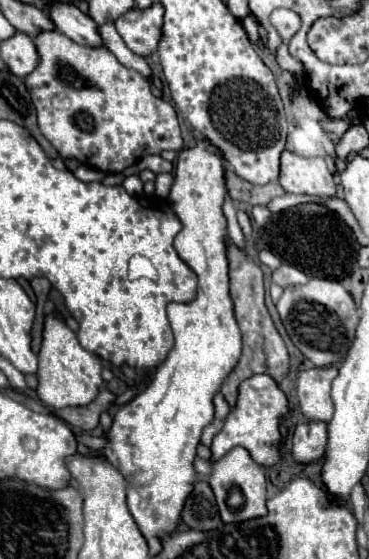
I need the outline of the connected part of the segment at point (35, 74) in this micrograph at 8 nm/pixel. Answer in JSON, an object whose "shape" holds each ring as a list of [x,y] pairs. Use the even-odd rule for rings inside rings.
{"shape":[[[42,31],[34,37],[34,43],[38,55],[42,55],[42,63],[26,77],[26,87],[38,111],[40,131],[62,159],[74,157],[92,169],[122,173],[146,155],[160,155],[164,149],[182,149],[182,135],[174,107],[166,99],[154,97],[146,77],[138,71],[124,65],[120,69],[118,59],[108,49],[82,47],[60,31]]]}

